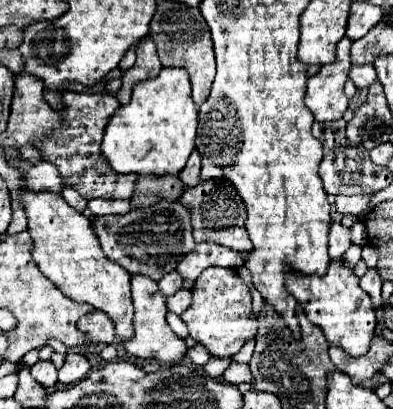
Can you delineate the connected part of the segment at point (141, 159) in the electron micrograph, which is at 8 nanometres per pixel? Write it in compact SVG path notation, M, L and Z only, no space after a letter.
M165 67L153 79L137 83L129 105L121 105L111 117L101 153L117 173L179 175L195 149L199 109L191 99L189 75L183 69Z

